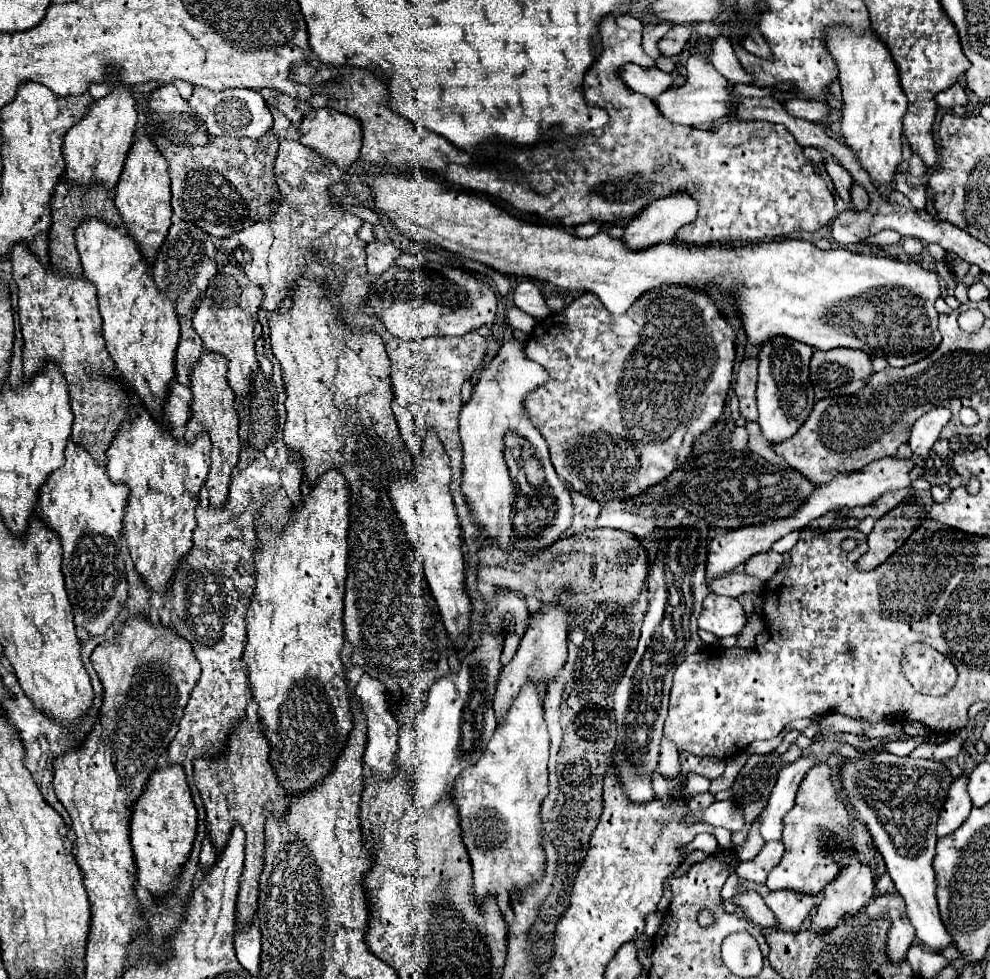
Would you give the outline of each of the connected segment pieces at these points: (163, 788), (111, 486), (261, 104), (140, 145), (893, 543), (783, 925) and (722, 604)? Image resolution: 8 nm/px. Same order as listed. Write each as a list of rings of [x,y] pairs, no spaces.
[[[179,764],[167,768],[155,768],[139,800],[131,808],[129,836],[137,864],[137,878],[153,896],[169,892],[175,874],[187,860],[197,830],[197,810],[191,798],[191,790],[185,778],[185,770]]]
[[[71,438],[67,440],[67,448],[65,448],[65,466],[49,474],[39,494],[39,516],[61,538],[63,574],[65,574],[67,594],[75,614],[75,624],[87,630],[89,634],[103,634],[107,626],[113,622],[113,618],[117,616],[117,612],[123,608],[127,598],[125,556],[123,556],[127,554],[127,546],[123,546],[119,540],[127,496],[129,496],[129,486],[109,480],[107,470],[101,464],[97,464],[97,460],[93,460],[89,450],[77,446]]]
[[[197,88],[193,90],[189,98],[189,106],[197,116],[203,118],[205,126],[209,128],[211,136],[231,136],[231,138],[261,138],[273,124],[271,112],[267,110],[267,104],[263,96],[257,90],[207,90],[207,88]]]
[[[141,136],[133,142],[125,168],[121,172],[121,178],[115,186],[115,206],[121,214],[123,224],[129,228],[131,236],[139,242],[145,260],[153,264],[155,254],[159,246],[163,244],[167,230],[171,226],[171,192],[169,192],[169,172],[167,172],[167,160],[157,152],[157,146],[153,144],[151,136]]]
[[[911,496],[911,500],[901,502],[897,508],[893,508],[889,514],[875,522],[875,528],[867,536],[869,550],[855,564],[859,572],[881,566],[881,562],[885,562],[897,548],[901,548],[901,544],[905,544],[905,540],[915,532],[915,528],[923,524],[925,518],[921,514],[915,512],[913,516],[907,516],[905,512],[905,508],[923,508],[923,502],[915,498],[917,496]]]
[[[777,890],[777,892],[771,892],[769,896],[765,896],[765,904],[775,914],[779,930],[797,932],[813,908],[815,896]]]
[[[709,594],[703,600],[703,610],[699,616],[699,628],[707,630],[719,638],[733,636],[743,630],[747,624],[743,606],[737,602],[737,598],[729,596],[717,596]]]

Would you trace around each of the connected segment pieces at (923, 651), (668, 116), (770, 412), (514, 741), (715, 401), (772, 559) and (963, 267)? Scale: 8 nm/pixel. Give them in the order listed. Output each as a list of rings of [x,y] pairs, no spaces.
[[[927,644],[905,648],[903,672],[917,692],[931,696],[945,696],[957,680],[955,666]]]
[[[691,54],[687,60],[687,80],[683,86],[673,86],[665,90],[657,100],[657,110],[665,120],[673,124],[685,124],[685,126],[701,126],[703,122],[713,122],[725,114],[731,112],[733,108],[733,98],[725,90],[725,78],[713,68],[709,60],[701,54]]]
[[[773,336],[767,340],[759,354],[759,384],[757,384],[757,406],[759,406],[759,426],[761,434],[771,442],[779,444],[781,440],[791,440],[795,432],[805,424],[809,412],[815,406],[813,386],[809,380],[809,358],[813,348],[787,336]]]
[[[525,684],[513,698],[505,720],[497,724],[489,746],[477,764],[465,768],[453,786],[453,798],[459,806],[463,842],[469,850],[475,896],[481,902],[489,892],[521,890],[543,876],[545,854],[541,848],[539,806],[547,796],[547,758],[549,732],[543,718],[541,688]]]
[[[671,284],[665,288],[653,288],[653,292],[645,292],[645,296],[639,296],[639,300],[623,316],[613,316],[597,300],[597,296],[593,296],[593,292],[585,292],[585,294],[577,296],[571,304],[567,304],[563,312],[551,314],[535,326],[531,338],[525,346],[525,354],[529,360],[539,362],[551,376],[545,386],[533,390],[527,396],[527,412],[529,412],[529,418],[533,420],[533,424],[541,430],[543,438],[549,444],[551,462],[553,462],[559,478],[567,480],[571,490],[585,494],[587,498],[593,498],[597,502],[625,500],[625,498],[635,498],[641,492],[645,492],[645,488],[657,486],[659,480],[669,478],[673,474],[673,470],[689,458],[699,436],[705,434],[707,430],[711,430],[713,424],[723,414],[725,398],[731,388],[733,366],[735,366],[735,328],[729,324],[727,318],[721,316],[715,300],[707,294],[705,288],[685,288],[685,286],[671,286]]]
[[[769,550],[769,552],[761,552],[757,556],[751,556],[745,562],[745,572],[749,576],[755,576],[755,578],[765,582],[765,580],[769,580],[777,572],[777,568],[781,564],[783,564],[783,556],[773,552],[773,550]]]
[[[947,254],[945,256],[945,262],[949,264],[949,268],[951,268],[951,274],[953,274],[953,280],[959,284],[959,282],[963,282],[963,278],[965,278],[965,274],[969,272],[969,264],[965,262],[965,260],[961,260],[957,254]]]

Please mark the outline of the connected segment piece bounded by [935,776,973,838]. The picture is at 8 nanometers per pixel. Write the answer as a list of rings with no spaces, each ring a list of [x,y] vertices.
[[[961,776],[949,788],[947,802],[945,802],[939,822],[937,822],[937,830],[935,830],[937,836],[943,838],[943,836],[953,834],[963,824],[963,820],[969,816],[971,808],[973,806],[969,802],[969,794],[967,794],[967,776]]]

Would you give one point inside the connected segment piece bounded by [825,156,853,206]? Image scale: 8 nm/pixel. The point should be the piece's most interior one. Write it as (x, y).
(840, 176)

